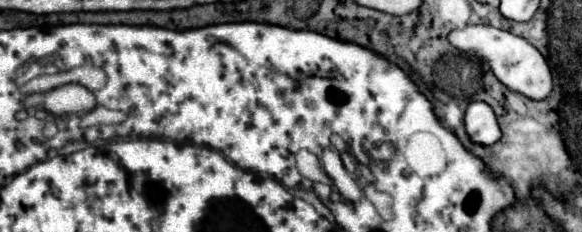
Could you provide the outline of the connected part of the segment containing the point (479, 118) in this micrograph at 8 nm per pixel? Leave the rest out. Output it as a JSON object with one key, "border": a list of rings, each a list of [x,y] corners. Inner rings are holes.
{"border":[[[469,103],[465,111],[465,131],[473,143],[493,145],[501,139],[501,129],[493,109],[487,103]]]}

